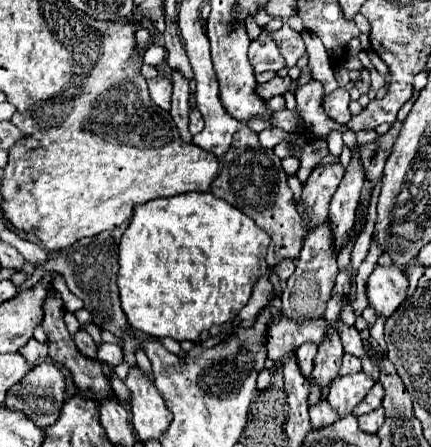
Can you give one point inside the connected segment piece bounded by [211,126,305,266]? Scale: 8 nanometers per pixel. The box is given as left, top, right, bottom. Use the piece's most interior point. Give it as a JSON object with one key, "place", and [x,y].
{"place":[251,179]}

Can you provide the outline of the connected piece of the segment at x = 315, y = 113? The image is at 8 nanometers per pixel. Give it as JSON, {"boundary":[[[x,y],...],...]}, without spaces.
{"boundary":[[[311,80],[309,84],[299,86],[295,90],[295,98],[297,98],[297,112],[303,116],[309,130],[317,132],[321,138],[325,138],[331,130],[341,130],[341,132],[347,130],[347,126],[335,124],[335,120],[331,120],[325,114],[325,110],[323,110],[323,84],[321,82]]]}

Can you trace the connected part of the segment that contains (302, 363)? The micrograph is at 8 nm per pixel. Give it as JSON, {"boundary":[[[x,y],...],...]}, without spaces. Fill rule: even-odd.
{"boundary":[[[309,344],[309,346],[301,346],[297,352],[295,352],[295,358],[297,358],[297,364],[299,364],[299,370],[305,378],[309,378],[311,370],[313,370],[313,358],[317,354],[317,346],[315,344]]]}

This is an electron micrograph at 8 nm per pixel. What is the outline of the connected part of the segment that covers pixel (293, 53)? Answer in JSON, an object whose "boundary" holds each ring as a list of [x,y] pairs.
{"boundary":[[[283,24],[281,30],[273,32],[271,36],[273,36],[273,40],[275,40],[281,56],[285,58],[287,66],[293,68],[297,64],[297,60],[305,54],[305,44],[301,40],[301,34],[295,32],[295,30],[291,30],[289,24]]]}

